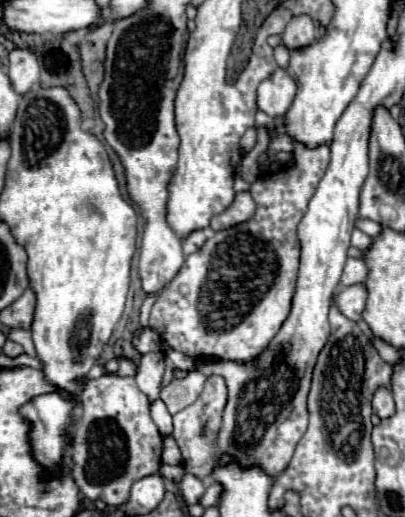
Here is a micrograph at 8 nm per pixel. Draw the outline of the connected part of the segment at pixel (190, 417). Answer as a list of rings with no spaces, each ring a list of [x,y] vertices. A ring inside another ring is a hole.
[[[208,377],[204,383],[204,389],[200,393],[200,397],[196,399],[196,403],[192,403],[190,407],[178,411],[174,415],[174,431],[172,437],[176,439],[180,451],[182,451],[182,459],[184,459],[184,469],[192,475],[196,475],[200,481],[208,481],[208,477],[214,471],[214,455],[216,455],[216,437],[220,431],[220,423],[222,423],[222,411],[228,399],[228,391],[226,391],[226,381],[222,377]]]

